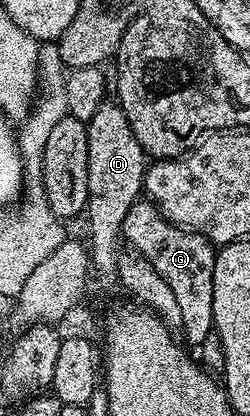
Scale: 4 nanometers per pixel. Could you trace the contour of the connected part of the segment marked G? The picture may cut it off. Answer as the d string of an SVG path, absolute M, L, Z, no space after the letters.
M138 201L131 205L127 217L121 222L124 242L155 267L173 293L183 315L183 335L200 345L213 329L213 298L215 297L215 261L218 248L206 235L186 231L166 219L165 214L151 201Z

